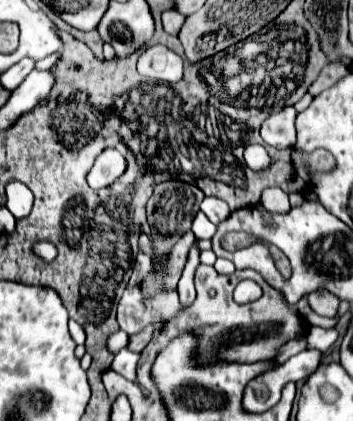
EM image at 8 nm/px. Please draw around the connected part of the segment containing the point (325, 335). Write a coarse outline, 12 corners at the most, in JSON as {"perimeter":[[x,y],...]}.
{"perimeter":[[311,327],[307,349],[327,351],[335,339],[335,329]]}

